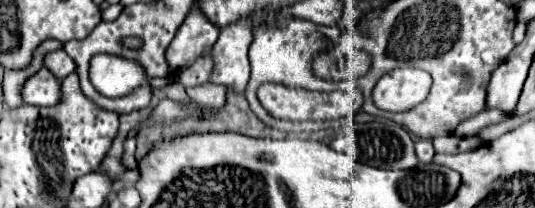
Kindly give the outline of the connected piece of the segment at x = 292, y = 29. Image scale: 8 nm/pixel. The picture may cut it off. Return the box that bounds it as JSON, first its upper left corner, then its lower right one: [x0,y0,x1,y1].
[246,17,362,133]

